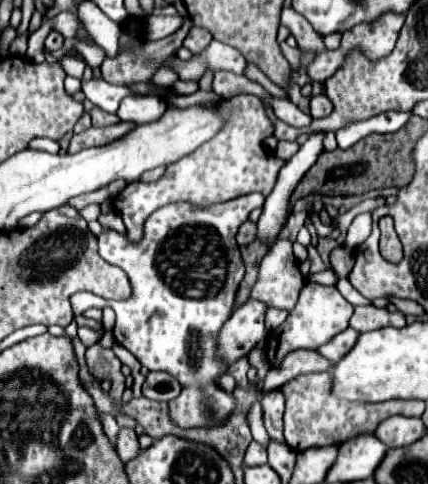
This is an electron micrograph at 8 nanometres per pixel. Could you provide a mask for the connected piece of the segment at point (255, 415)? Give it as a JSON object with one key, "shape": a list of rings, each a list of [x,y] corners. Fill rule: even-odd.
{"shape":[[[254,401],[250,411],[248,411],[248,425],[250,425],[250,431],[252,431],[252,437],[256,443],[260,445],[268,445],[268,433],[264,429],[264,419],[262,419],[262,405],[260,401]]]}

